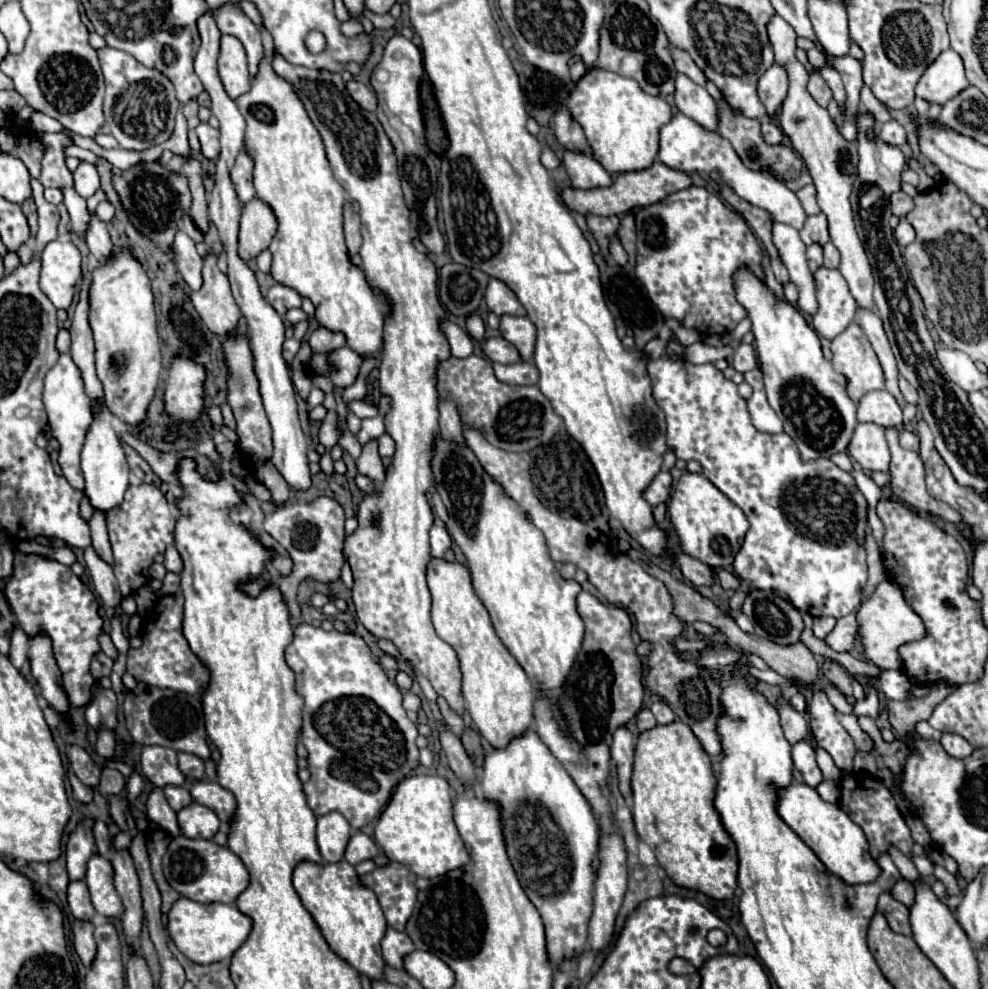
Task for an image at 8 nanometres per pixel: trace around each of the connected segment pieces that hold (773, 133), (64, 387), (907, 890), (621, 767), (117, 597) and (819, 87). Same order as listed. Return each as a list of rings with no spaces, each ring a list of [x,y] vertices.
[[[772,120],[762,122],[762,138],[764,138],[766,144],[780,144],[782,136],[784,136],[782,130]]]
[[[60,354],[60,360],[56,362],[56,366],[46,374],[44,406],[48,412],[48,424],[50,424],[52,436],[60,444],[58,464],[62,468],[62,474],[70,482],[70,486],[80,488],[80,450],[82,450],[82,444],[86,438],[86,430],[90,428],[90,422],[94,420],[94,416],[90,412],[90,400],[84,392],[80,370],[74,366],[70,354]]]
[[[900,878],[900,880],[894,884],[894,888],[892,888],[892,896],[894,896],[898,902],[902,902],[902,904],[912,906],[912,904],[914,904],[914,886],[912,886],[912,882]]]
[[[626,726],[618,728],[614,734],[612,744],[612,760],[616,762],[618,770],[618,788],[622,796],[630,802],[632,788],[630,788],[630,776],[632,776],[632,762],[634,762],[634,740]]]
[[[92,546],[86,548],[84,558],[86,558],[86,566],[88,566],[88,574],[90,574],[90,582],[94,586],[94,592],[98,596],[98,600],[104,604],[108,620],[112,620],[116,616],[116,608],[122,600],[112,566],[108,566],[104,560],[100,560]]]
[[[812,70],[810,72],[810,80],[808,80],[808,92],[810,92],[810,96],[822,106],[822,108],[828,108],[828,102],[832,100],[832,92],[830,92],[830,88],[826,86],[826,82],[824,82],[824,78],[818,74],[818,70]]]

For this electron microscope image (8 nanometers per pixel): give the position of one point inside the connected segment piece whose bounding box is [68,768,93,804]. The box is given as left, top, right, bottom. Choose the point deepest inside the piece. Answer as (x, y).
(84, 794)

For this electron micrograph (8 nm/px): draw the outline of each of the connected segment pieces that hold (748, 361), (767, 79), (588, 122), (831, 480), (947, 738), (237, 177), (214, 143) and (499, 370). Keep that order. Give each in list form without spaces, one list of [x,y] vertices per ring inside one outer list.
[[[740,344],[740,346],[736,348],[736,352],[734,352],[732,366],[734,366],[738,372],[742,372],[742,374],[748,372],[748,370],[752,370],[752,368],[756,368],[758,362],[756,362],[756,352],[754,352],[754,348],[752,348],[750,344]]]
[[[776,62],[762,74],[758,80],[758,96],[762,104],[766,106],[768,116],[773,117],[776,108],[784,102],[788,92],[788,74],[784,66],[778,66]]]
[[[588,70],[572,90],[568,104],[570,116],[582,126],[594,158],[608,172],[634,172],[650,168],[658,154],[658,130],[672,118],[670,106],[662,96],[642,92],[638,82],[608,70]]]
[[[660,356],[658,360],[648,360],[648,374],[654,388],[652,396],[666,416],[668,450],[686,462],[698,460],[704,466],[704,476],[738,504],[750,522],[750,530],[734,560],[738,578],[754,588],[776,590],[788,596],[798,610],[806,610],[812,616],[842,618],[856,612],[868,580],[864,552],[868,504],[854,478],[828,458],[804,462],[798,446],[786,432],[778,436],[758,432],[750,422],[746,400],[738,394],[736,384],[726,380],[712,362],[692,364],[686,358],[672,360]]]
[[[944,732],[942,738],[940,738],[942,746],[946,748],[946,752],[954,758],[968,758],[972,754],[972,746],[970,742],[966,742],[966,738],[958,736],[958,734],[950,734],[950,732]]]
[[[240,152],[232,170],[230,170],[230,178],[234,182],[234,190],[238,194],[238,202],[240,206],[244,206],[246,202],[250,202],[254,198],[254,186],[252,186],[252,158],[246,152]]]
[[[202,122],[200,126],[196,126],[196,134],[200,138],[200,144],[202,144],[202,154],[208,158],[208,160],[216,160],[218,154],[220,154],[220,132],[216,128],[212,128],[210,124]]]
[[[530,362],[516,364],[494,364],[494,374],[500,382],[518,384],[518,386],[534,386],[538,382],[538,370]]]

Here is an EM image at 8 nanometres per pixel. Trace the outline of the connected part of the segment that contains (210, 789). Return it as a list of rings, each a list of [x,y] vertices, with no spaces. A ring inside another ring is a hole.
[[[200,780],[190,786],[190,794],[198,804],[210,806],[224,824],[232,824],[236,812],[236,798],[232,792],[224,790],[218,782]]]

